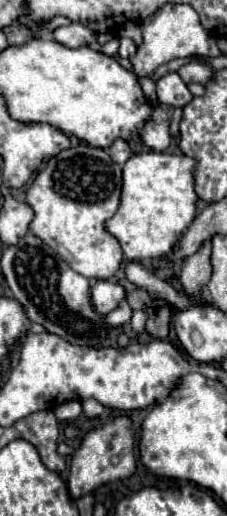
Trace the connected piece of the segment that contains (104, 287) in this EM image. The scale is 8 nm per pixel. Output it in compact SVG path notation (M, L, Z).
M97 281L97 285L91 289L91 303L95 305L95 311L103 317L113 309L117 309L123 299L125 299L125 287L119 283Z

